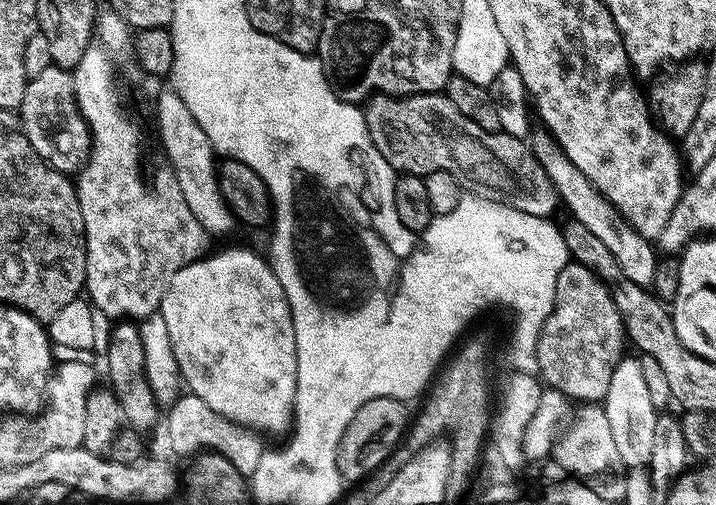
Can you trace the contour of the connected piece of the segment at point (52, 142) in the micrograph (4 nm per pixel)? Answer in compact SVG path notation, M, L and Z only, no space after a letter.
M55 66L47 68L33 80L29 80L26 90L22 94L22 102L18 109L22 135L38 150L38 154L47 160L52 167L65 174L72 174L76 168L76 160L72 157L72 144L76 144L80 139L85 139L86 125L84 119L80 117L80 107L76 104L76 87L72 81L73 73L67 68L57 68Z

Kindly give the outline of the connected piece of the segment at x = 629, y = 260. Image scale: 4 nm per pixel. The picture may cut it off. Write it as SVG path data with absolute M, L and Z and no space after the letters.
M546 130L533 131L531 133L530 147L532 153L542 162L546 174L550 174L550 182L556 187L556 193L559 194L563 207L572 211L572 220L577 225L590 230L594 238L599 238L602 243L610 249L610 254L618 258L618 266L622 266L622 272L630 282L636 282L642 288L651 289L652 283L656 280L656 256L657 249L649 237L638 234L629 226L628 221L621 216L619 209L615 207L601 192L566 158L566 154L556 145L556 140Z

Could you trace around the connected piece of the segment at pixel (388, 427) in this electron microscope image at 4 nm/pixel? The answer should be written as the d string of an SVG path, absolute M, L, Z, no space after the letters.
M389 396L374 398L360 407L338 442L336 469L341 481L348 483L349 480L349 485L352 486L360 484L395 451L410 428L408 408L409 405L405 401Z

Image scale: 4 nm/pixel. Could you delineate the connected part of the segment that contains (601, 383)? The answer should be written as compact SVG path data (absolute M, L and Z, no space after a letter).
M575 262L565 264L562 274L558 274L556 279L554 306L542 326L542 334L538 338L534 357L535 361L538 362L539 369L537 371L545 385L549 389L558 390L573 401L582 400L580 402L584 404L601 403L606 394L609 393L610 381L625 352L624 323L618 314L618 306L614 306L612 291L586 266Z

